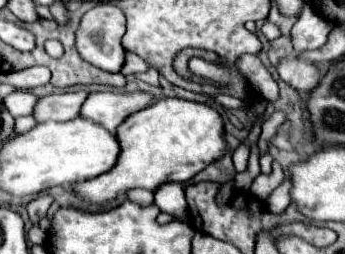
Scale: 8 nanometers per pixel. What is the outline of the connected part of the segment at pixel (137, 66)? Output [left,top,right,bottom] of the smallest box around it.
[121,53,149,75]

